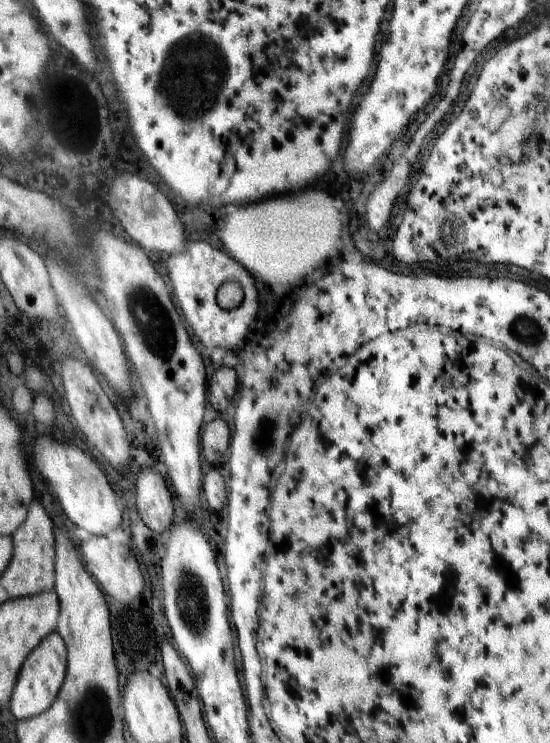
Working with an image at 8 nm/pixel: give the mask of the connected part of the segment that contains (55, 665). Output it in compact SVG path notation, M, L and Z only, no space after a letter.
M57 631L51 632L26 657L16 679L8 707L18 721L34 719L52 706L64 682L66 668L67 650L64 641Z

